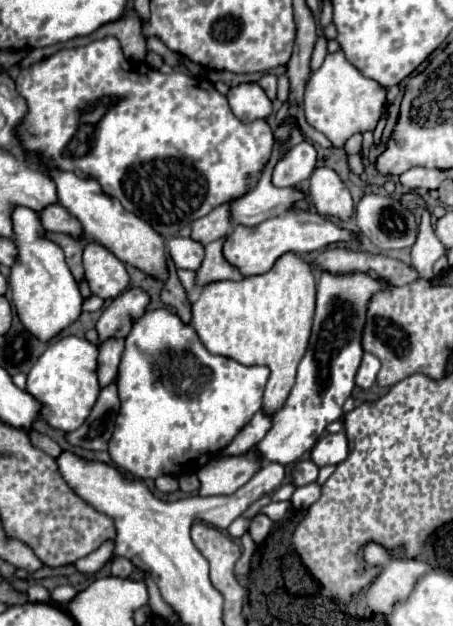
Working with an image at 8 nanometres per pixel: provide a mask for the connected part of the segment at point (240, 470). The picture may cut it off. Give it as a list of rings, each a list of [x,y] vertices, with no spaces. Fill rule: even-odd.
[[[256,450],[238,456],[218,456],[198,470],[200,496],[228,496],[244,486],[262,468],[262,458]]]

